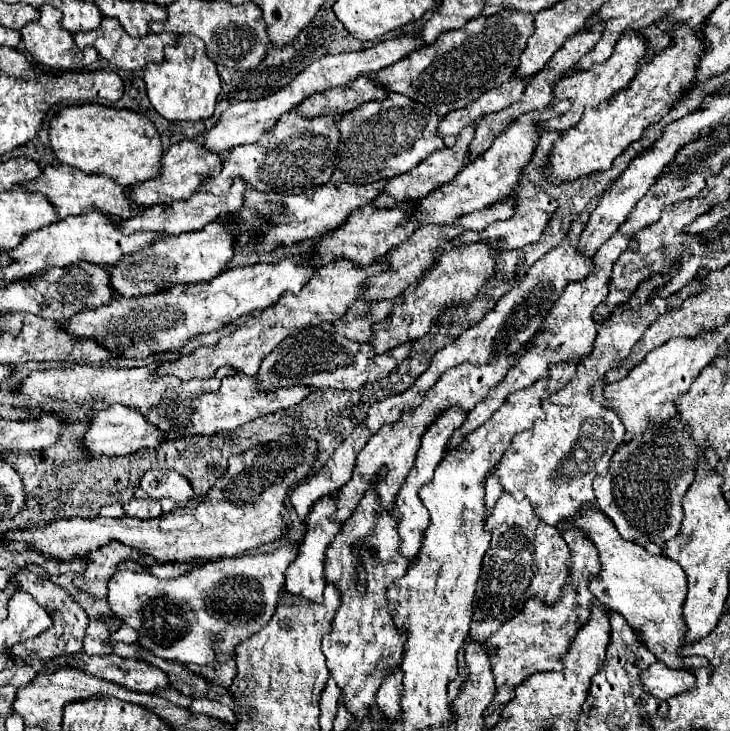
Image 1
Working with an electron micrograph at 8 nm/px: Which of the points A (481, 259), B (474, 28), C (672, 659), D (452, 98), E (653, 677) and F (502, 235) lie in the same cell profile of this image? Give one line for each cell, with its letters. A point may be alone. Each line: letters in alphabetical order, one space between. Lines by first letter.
A
B D
C
E
F

